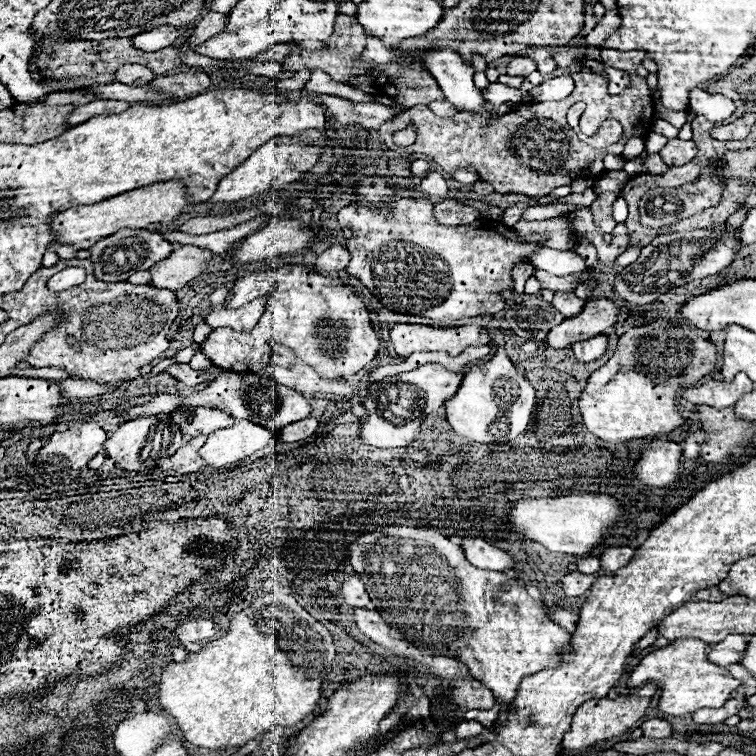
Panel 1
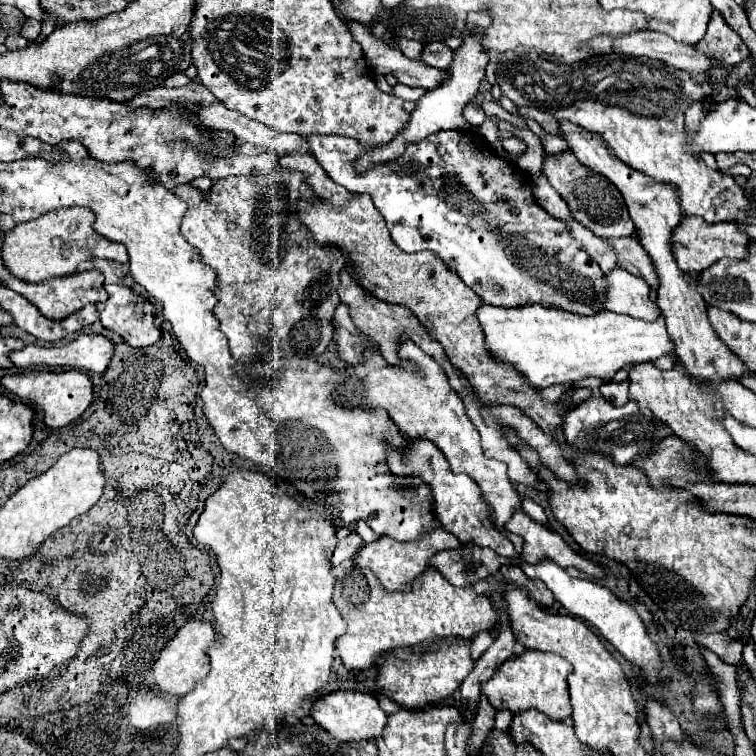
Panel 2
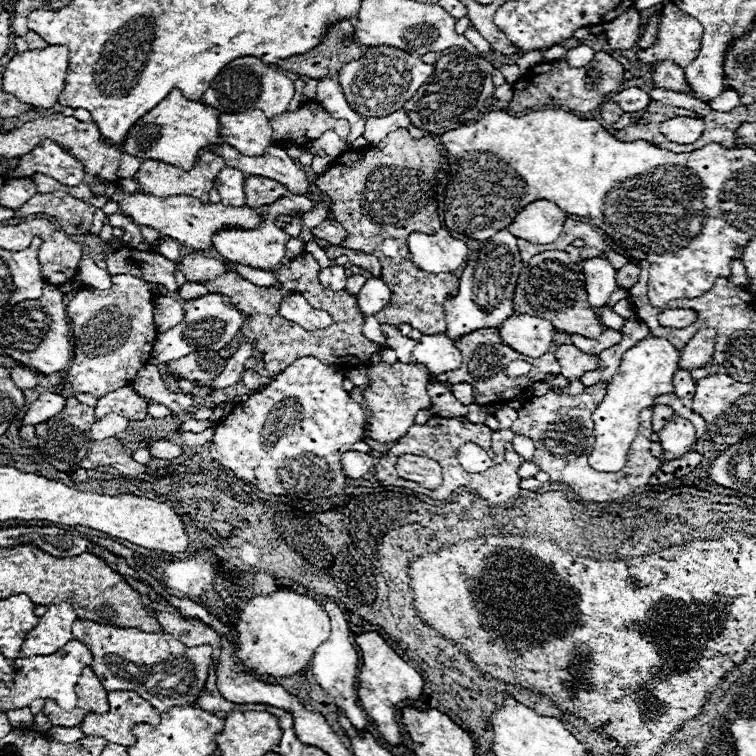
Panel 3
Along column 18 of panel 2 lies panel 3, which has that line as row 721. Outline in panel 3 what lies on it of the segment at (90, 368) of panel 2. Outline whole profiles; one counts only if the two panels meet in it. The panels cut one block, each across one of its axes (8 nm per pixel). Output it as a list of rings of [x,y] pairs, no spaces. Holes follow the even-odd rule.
[[[320,600],[320,604],[324,606],[324,610],[330,616],[330,624],[332,624],[332,632],[328,636],[326,642],[322,642],[316,648],[316,654],[312,658],[312,672],[316,682],[322,686],[324,692],[332,694],[336,706],[340,710],[344,710],[346,718],[356,726],[356,730],[360,730],[362,734],[368,730],[368,720],[364,710],[358,706],[356,702],[356,678],[358,678],[358,652],[356,646],[352,644],[352,634],[348,630],[348,622],[344,618],[344,612],[334,604],[334,602],[324,602]]]

